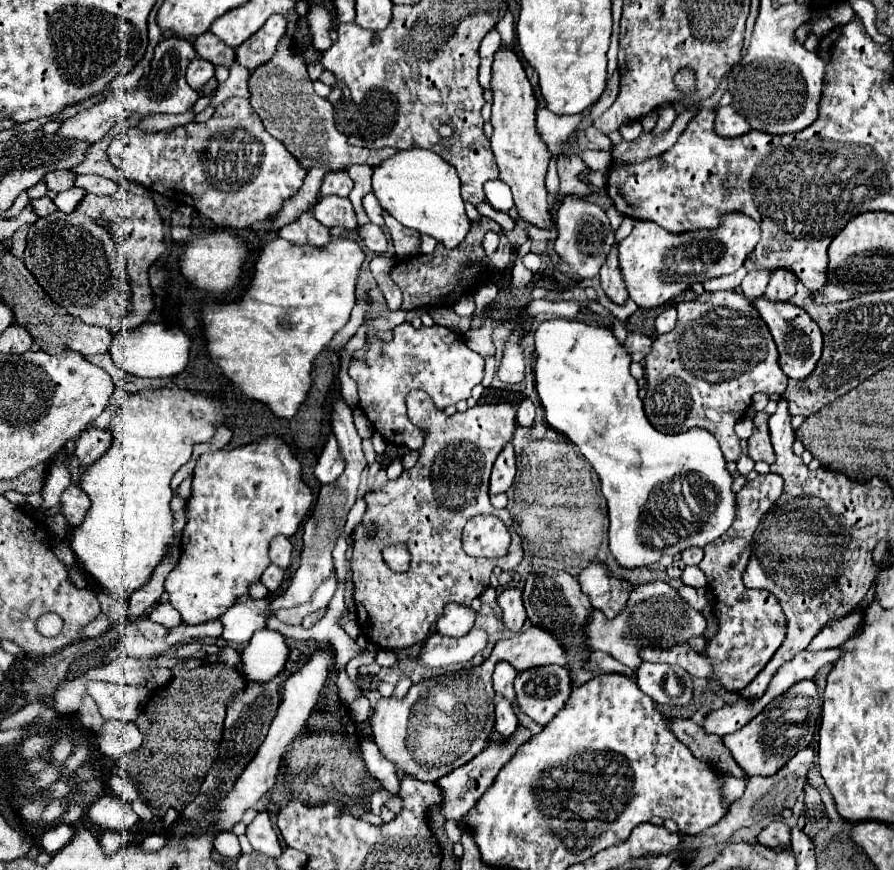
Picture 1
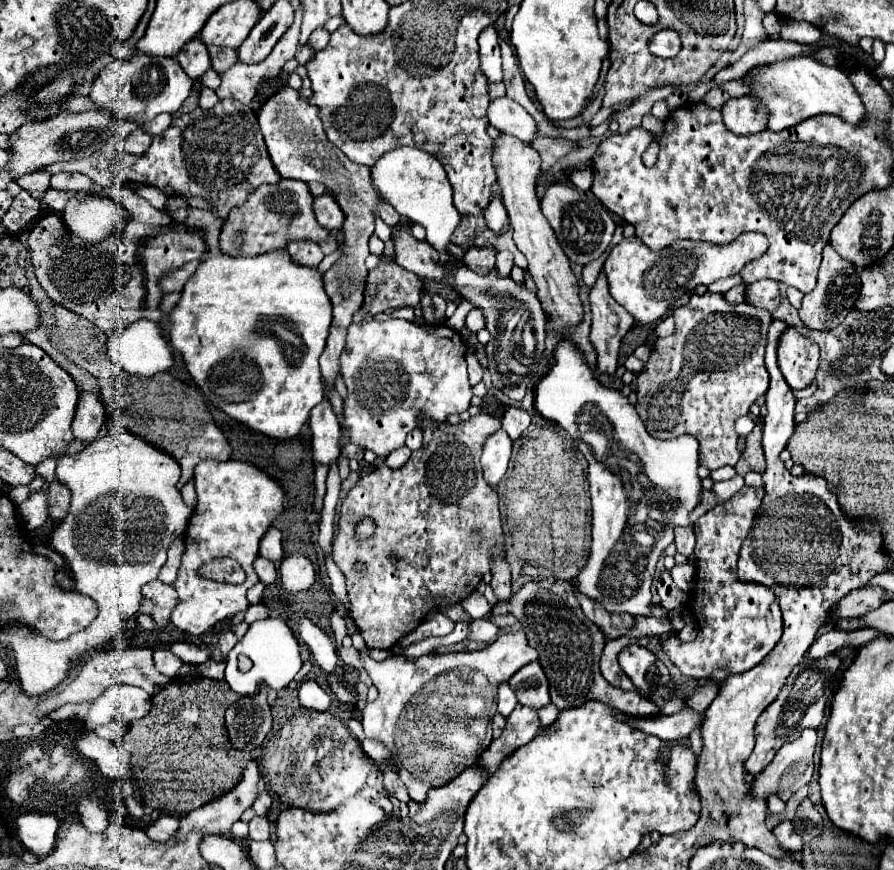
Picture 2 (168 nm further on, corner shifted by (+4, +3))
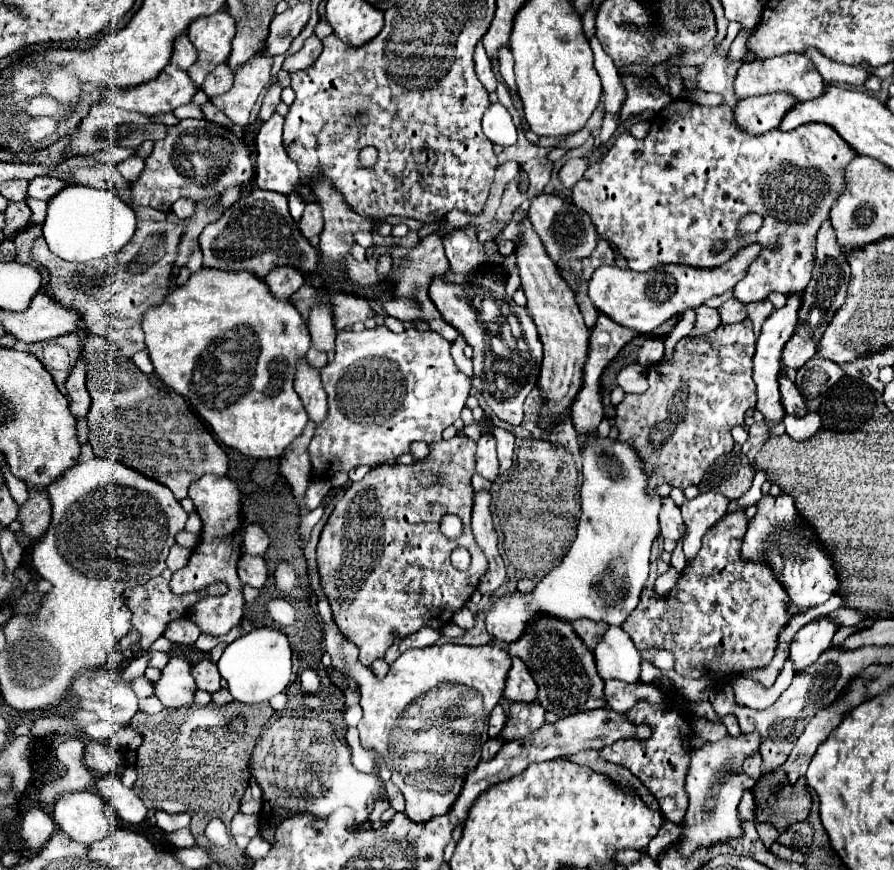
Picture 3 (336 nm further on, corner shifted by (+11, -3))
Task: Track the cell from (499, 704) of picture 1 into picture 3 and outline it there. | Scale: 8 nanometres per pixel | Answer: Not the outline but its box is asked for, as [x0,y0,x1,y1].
[483,738,503,760]

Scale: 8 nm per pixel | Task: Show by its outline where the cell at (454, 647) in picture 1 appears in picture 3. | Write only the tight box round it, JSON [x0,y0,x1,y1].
[487,434,661,642]

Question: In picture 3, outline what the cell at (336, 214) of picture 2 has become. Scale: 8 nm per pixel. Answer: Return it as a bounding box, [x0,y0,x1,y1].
[299,202,323,238]

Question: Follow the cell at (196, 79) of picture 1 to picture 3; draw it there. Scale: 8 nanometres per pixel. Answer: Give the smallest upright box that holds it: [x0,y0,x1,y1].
[171,34,197,72]

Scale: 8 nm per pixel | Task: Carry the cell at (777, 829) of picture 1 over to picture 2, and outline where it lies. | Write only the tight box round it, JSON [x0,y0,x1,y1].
[774,822,804,852]

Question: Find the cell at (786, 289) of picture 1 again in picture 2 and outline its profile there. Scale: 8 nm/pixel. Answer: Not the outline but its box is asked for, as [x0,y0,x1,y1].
[744,280,780,312]

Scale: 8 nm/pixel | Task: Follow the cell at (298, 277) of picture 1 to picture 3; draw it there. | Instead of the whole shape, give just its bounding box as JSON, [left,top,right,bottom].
[143,266,311,458]

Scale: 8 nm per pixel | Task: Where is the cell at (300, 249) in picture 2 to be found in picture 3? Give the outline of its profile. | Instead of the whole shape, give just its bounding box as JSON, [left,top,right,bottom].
[265,266,305,300]

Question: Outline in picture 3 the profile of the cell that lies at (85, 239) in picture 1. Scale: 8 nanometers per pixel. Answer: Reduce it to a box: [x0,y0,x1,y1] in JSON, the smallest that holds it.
[31,220,181,358]

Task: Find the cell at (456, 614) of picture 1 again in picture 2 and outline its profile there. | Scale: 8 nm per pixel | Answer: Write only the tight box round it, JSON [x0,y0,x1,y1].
[398,614,454,648]

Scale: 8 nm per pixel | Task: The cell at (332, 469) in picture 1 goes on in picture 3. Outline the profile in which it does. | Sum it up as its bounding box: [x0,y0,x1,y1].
[295,360,327,426]

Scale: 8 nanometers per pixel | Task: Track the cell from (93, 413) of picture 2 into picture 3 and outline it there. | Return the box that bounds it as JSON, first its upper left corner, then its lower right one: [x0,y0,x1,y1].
[67,360,91,418]

